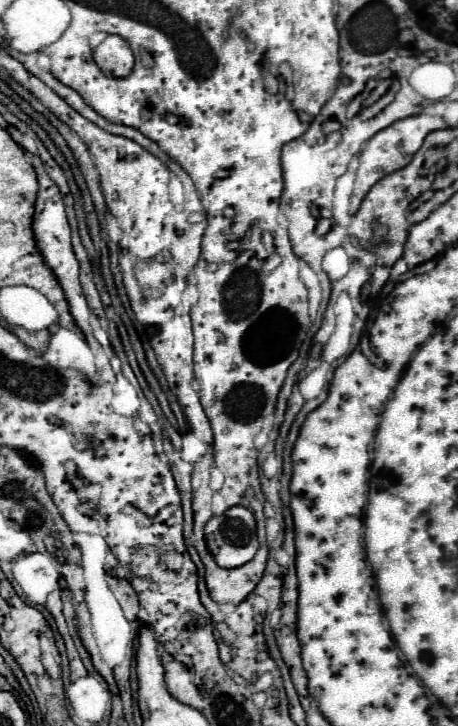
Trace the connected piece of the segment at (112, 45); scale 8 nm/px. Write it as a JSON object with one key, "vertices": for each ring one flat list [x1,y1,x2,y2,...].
{"vertices":[[106,35,106,39,92,51,96,65,108,75,126,77,134,67,134,55,120,35]]}

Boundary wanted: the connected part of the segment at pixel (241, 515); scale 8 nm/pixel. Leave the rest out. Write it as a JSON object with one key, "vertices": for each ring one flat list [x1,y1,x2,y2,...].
{"vertices":[[236,505,230,507,224,515,220,517,212,517,206,527,204,527,204,537,206,537,206,545,210,549,210,553,214,555,216,563,220,567,240,567,248,561,252,561,252,557,258,551,258,539,256,539,256,521,250,509]]}

